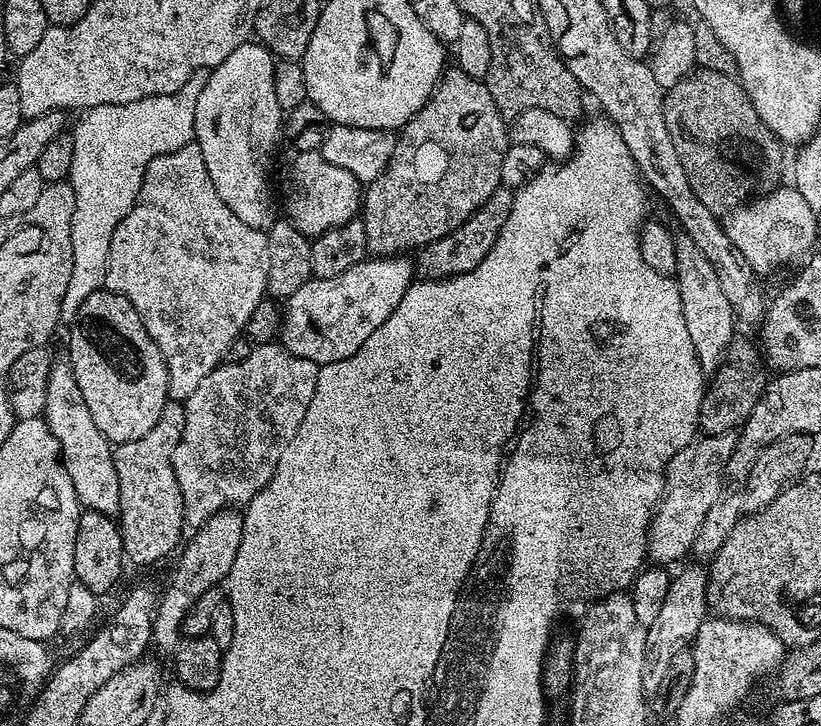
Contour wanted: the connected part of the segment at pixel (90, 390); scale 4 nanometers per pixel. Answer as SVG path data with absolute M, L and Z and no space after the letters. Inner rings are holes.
M97 290L89 294L76 312L76 319L71 321L72 333L68 336L68 365L74 370L74 382L78 382L78 390L82 390L82 399L98 425L98 430L113 445L134 442L134 438L142 438L158 422L162 410L167 406L168 371L162 358L162 350L150 338L138 310L117 292Z

